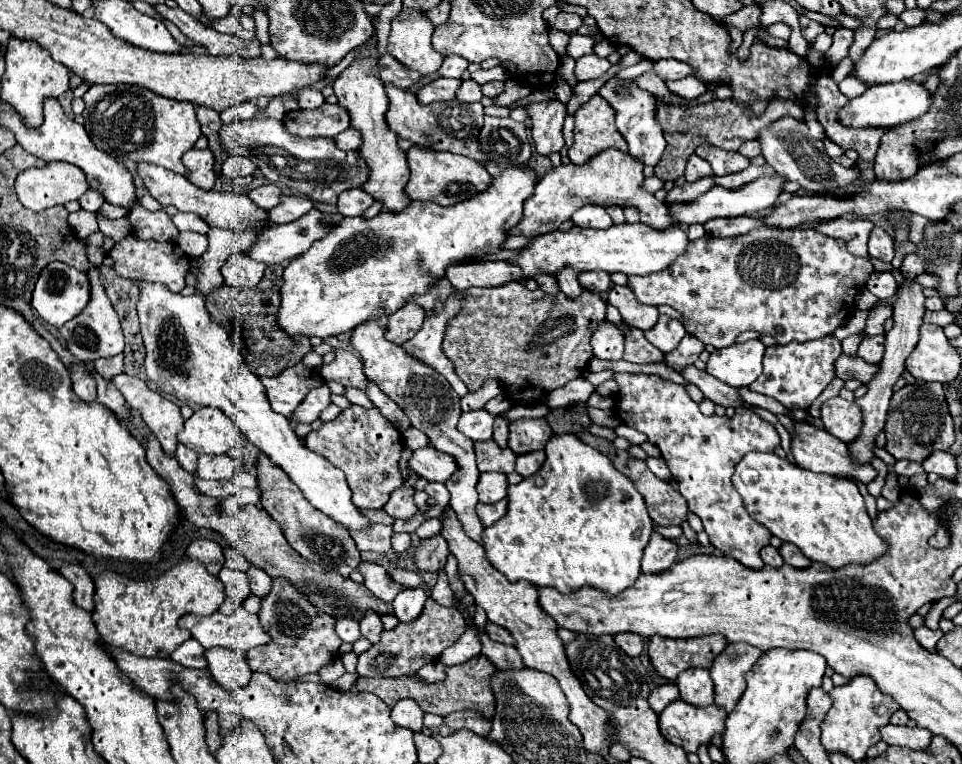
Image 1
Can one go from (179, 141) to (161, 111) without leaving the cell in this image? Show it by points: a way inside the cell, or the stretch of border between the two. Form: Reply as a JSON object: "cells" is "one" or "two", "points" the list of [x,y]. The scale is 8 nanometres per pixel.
{"cells":"one","points":[[181,135]]}

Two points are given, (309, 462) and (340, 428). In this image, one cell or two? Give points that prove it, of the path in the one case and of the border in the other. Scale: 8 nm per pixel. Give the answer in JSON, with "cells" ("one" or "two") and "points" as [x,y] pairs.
{"cells":"two","points":[[304,440],[305,445],[311,451],[322,455],[325,459],[329,460],[329,463],[332,463],[337,469],[345,473],[347,480]]}

